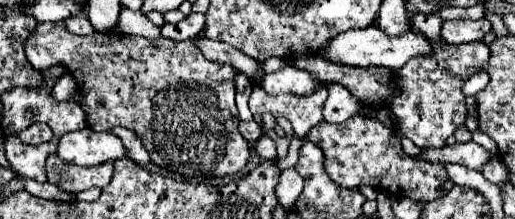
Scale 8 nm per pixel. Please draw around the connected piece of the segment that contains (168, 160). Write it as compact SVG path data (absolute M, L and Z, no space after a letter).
M55 21L55 23L41 23L37 27L37 31L31 35L31 41L27 41L27 59L33 67L43 67L43 65L61 65L65 67L73 79L77 81L77 87L79 87L79 93L81 93L81 109L87 117L87 127L95 129L95 131L113 131L115 127L127 127L131 129L133 133L137 133L145 145L145 149L149 151L151 155L151 163L157 165L157 167L163 167L171 173L179 173L181 177L189 179L193 175L199 175L197 169L201 169L201 175L203 177L225 177L225 175L235 175L239 173L247 161L249 161L249 145L247 141L241 137L239 133L239 113L237 113L237 107L235 107L235 83L233 83L233 75L235 75L235 69L229 67L229 65L219 65L219 63L213 63L209 59L205 59L205 55L201 53L201 49L193 43L193 41L173 41L173 39L165 39L165 37L159 37L159 39L145 39L145 37L135 37L135 35L121 35L121 33L93 33L93 35L87 35L87 37L77 37L73 33L67 31L65 27L65 21Z

